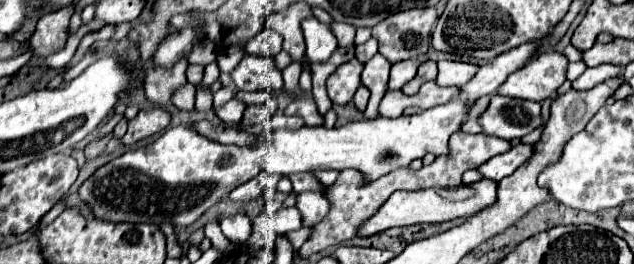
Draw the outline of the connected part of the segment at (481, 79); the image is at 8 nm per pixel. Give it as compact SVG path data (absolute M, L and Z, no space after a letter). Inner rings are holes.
M541 41L535 43L523 43L521 47L515 47L507 53L501 53L497 59L487 61L469 83L457 87L459 95L453 97L445 105L437 105L433 109L415 113L415 115L401 115L399 119L363 119L355 123L347 123L343 127L301 127L301 129L279 129L271 133L271 143L259 143L257 147L235 147L235 145L221 145L215 143L203 135L199 135L191 125L177 125L169 131L165 131L153 145L137 149L137 151L127 151L125 155L109 161L101 169L97 169L79 189L79 195L83 201L87 201L95 213L95 217L105 219L105 221L129 221L129 223L169 223L175 227L187 227L195 219L199 219L209 207L219 203L223 197L227 197L235 187L241 183L253 179L259 175L261 167L267 169L269 165L279 167L279 175L287 173L305 173L305 171L321 171L321 169L357 169L361 171L365 183L371 183L373 179L379 179L381 175L389 173L395 167L405 167L415 159L423 159L425 153L433 153L435 157L447 155L449 153L449 137L461 129L465 123L465 117L473 103L483 97L491 95L499 89L499 85L517 69L527 65Z

